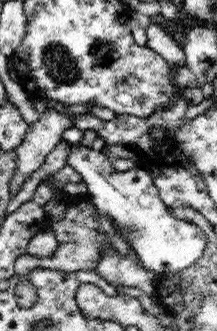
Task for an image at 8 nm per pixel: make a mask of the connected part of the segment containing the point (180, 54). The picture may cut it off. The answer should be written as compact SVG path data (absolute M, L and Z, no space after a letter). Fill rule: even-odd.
M152 23L146 27L146 46L161 55L178 69L186 67L185 51L178 47L168 30L162 25Z

